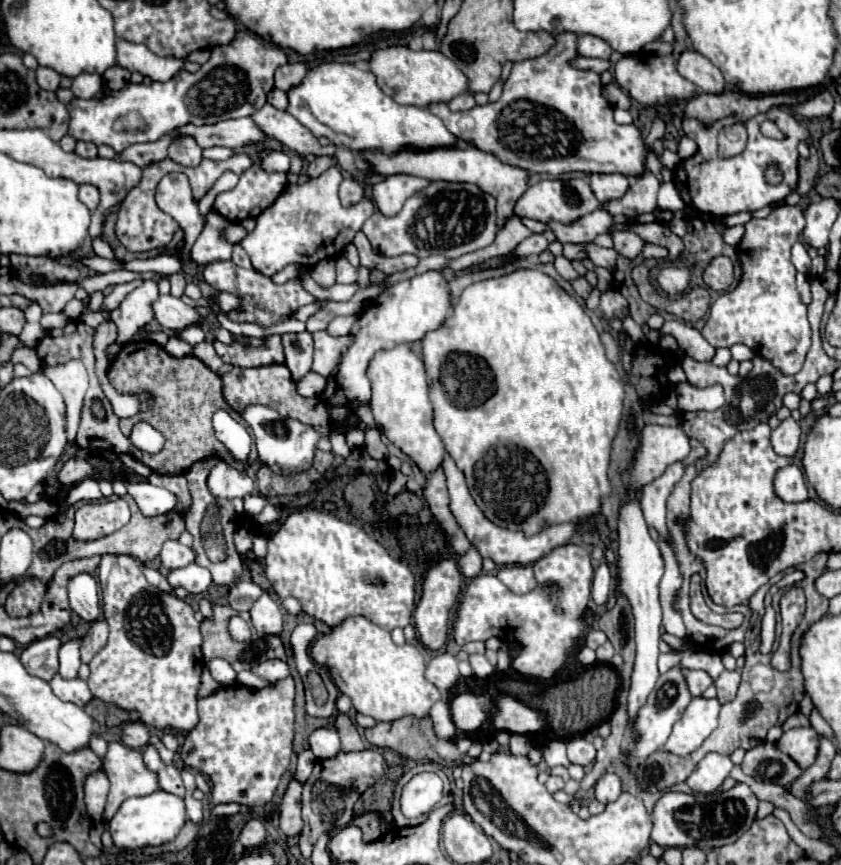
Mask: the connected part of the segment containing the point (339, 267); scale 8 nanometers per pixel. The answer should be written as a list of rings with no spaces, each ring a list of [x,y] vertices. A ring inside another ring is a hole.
[[[343,254],[335,257],[336,281],[338,284],[352,284],[358,278],[359,269],[350,266]]]

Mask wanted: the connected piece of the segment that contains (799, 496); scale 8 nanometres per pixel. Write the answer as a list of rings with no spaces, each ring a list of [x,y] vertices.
[[[790,464],[776,474],[774,486],[782,500],[788,500],[788,502],[808,500],[808,488],[804,482],[804,474],[796,464]]]

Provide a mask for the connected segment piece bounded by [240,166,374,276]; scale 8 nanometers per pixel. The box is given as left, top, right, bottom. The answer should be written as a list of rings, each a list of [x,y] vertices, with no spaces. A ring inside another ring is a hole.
[[[330,166],[318,178],[310,178],[304,184],[290,184],[280,198],[256,218],[256,228],[240,244],[248,252],[254,270],[264,276],[272,276],[288,264],[316,266],[320,260],[330,258],[326,244],[338,238],[338,244],[354,240],[362,224],[372,216],[372,200],[344,208],[338,200],[338,186],[342,174],[336,166]]]

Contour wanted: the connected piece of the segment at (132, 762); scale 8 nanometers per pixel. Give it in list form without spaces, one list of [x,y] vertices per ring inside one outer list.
[[[110,742],[104,756],[104,772],[110,780],[110,792],[102,820],[108,822],[120,804],[130,796],[148,796],[160,790],[158,774],[148,770],[142,752],[124,746],[122,742]]]

